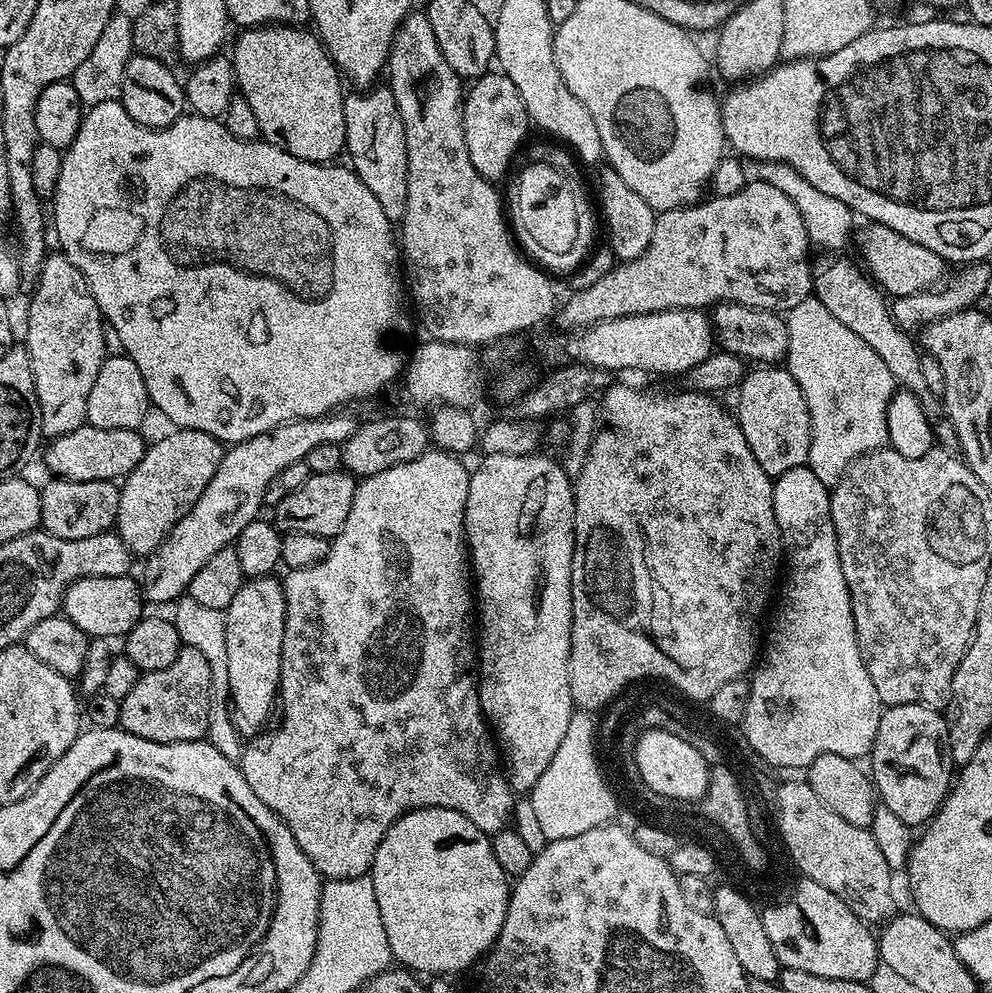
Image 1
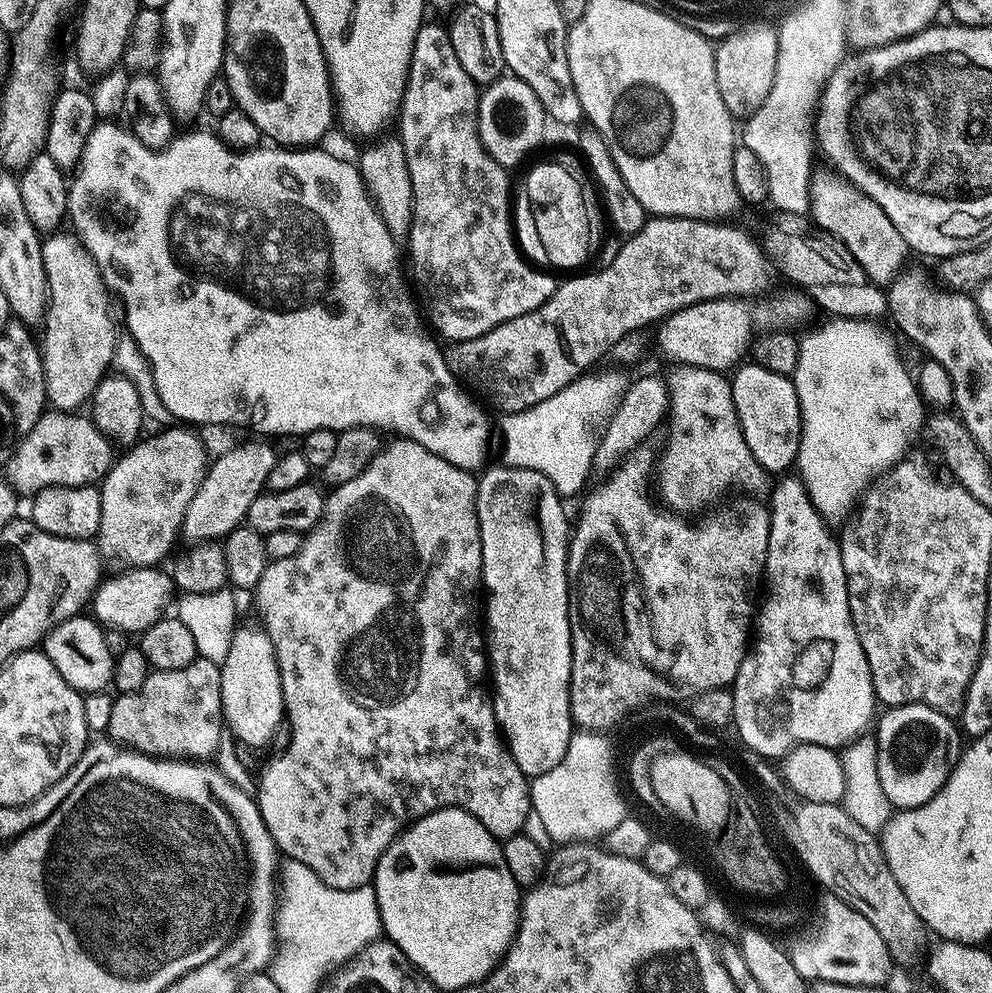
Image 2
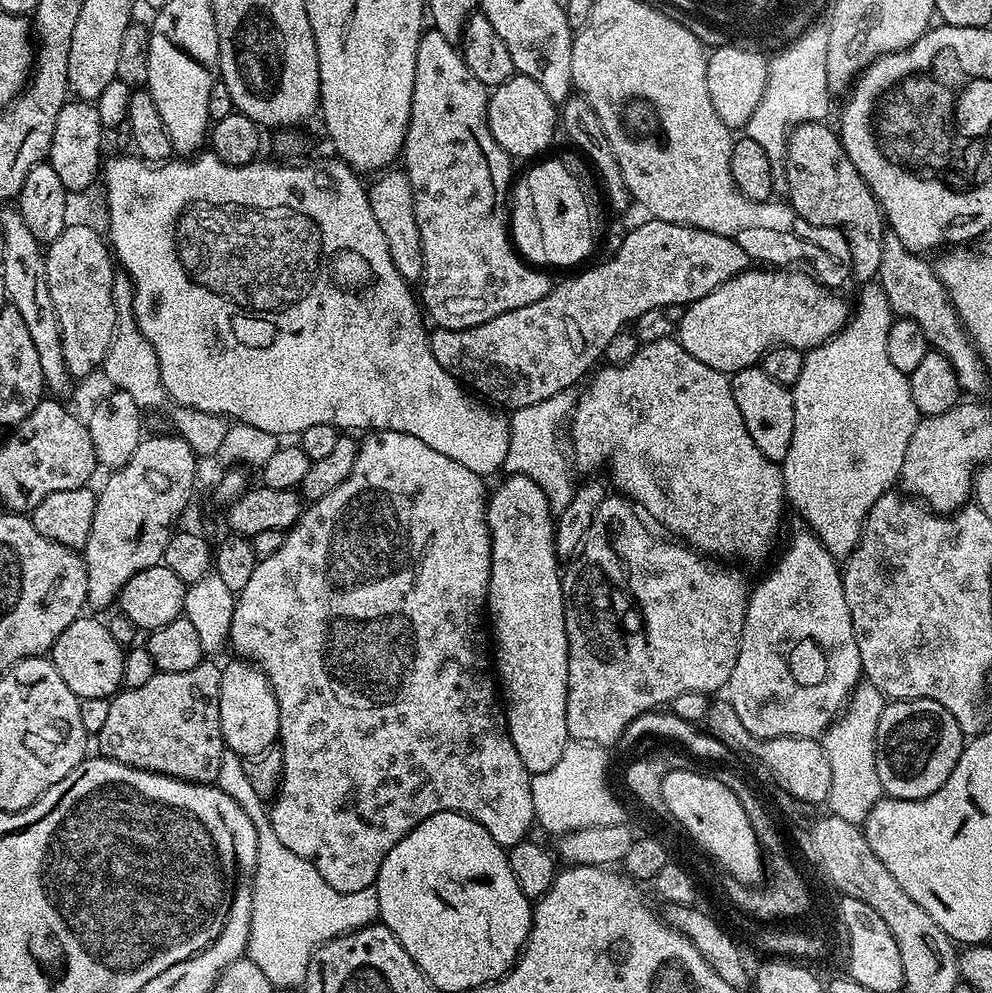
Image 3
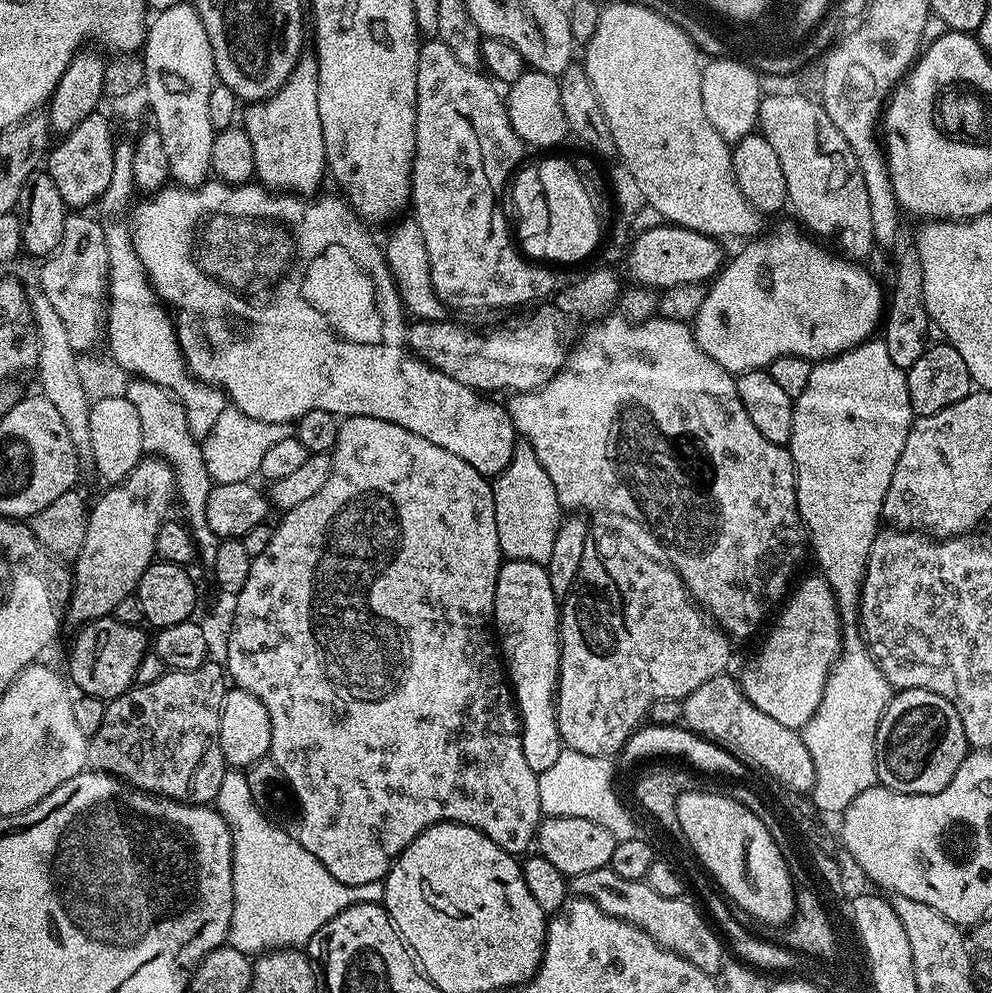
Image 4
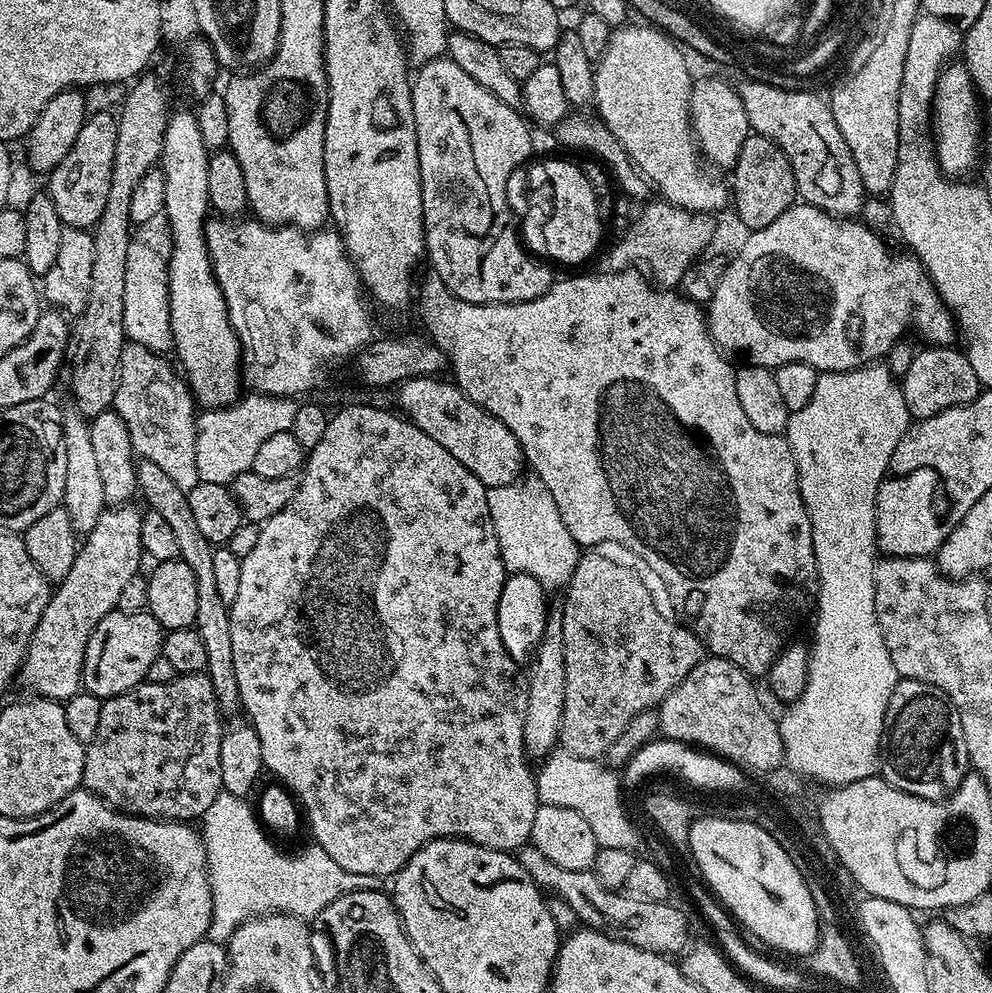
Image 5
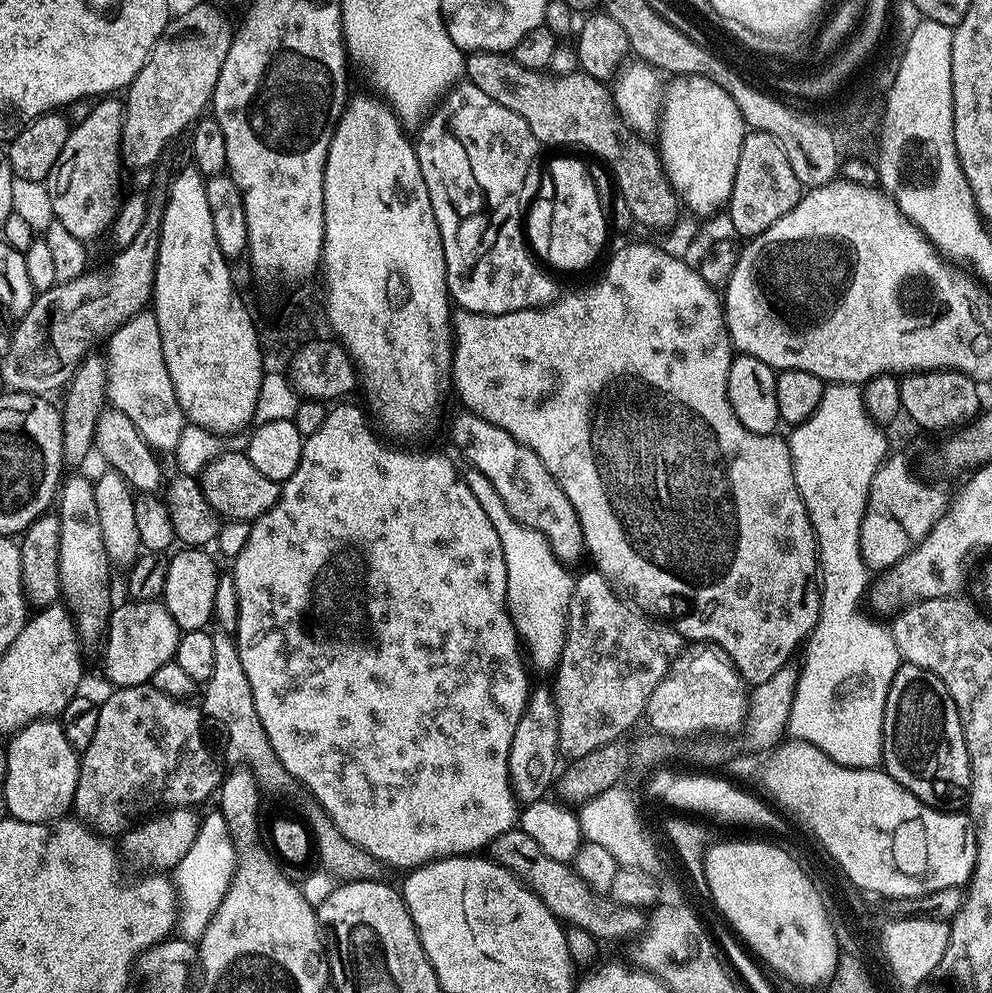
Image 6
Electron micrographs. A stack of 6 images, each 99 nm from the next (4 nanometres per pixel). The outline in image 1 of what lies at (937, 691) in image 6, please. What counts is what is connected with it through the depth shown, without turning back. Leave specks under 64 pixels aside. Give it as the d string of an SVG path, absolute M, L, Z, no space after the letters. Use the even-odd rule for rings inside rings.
M894 704L881 711L878 734L870 753L870 761L872 760L870 779L875 787L879 803L888 808L890 814L902 818L904 824L927 825L950 791L954 776L953 773L948 773L950 764L946 759L947 734L948 724L943 715L935 708L926 707L925 704Z

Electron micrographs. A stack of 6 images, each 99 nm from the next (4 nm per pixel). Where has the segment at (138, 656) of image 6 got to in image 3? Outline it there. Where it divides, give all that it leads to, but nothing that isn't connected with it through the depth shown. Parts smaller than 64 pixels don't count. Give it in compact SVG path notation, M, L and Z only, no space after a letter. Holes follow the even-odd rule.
M82 614L54 642L50 659L52 665L62 674L62 682L70 686L70 690L81 700L86 698L102 698L108 700L121 691L124 679L122 666L124 665L125 649L118 642L114 642L114 634L110 634L107 623L103 619L91 620L88 614Z

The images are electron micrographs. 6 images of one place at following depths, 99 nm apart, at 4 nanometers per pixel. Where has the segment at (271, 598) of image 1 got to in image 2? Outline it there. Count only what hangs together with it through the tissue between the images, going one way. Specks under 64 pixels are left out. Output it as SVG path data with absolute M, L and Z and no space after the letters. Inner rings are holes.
M241 623L230 638L230 650L220 665L222 678L222 710L227 731L245 749L260 748L272 740L272 735L285 723L282 678L276 661L276 651L263 627Z

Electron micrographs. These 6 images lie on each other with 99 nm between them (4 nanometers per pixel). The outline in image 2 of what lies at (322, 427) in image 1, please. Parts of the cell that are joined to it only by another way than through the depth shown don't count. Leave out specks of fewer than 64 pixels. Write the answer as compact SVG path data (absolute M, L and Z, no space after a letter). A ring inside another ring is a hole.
M252 439L256 440L237 443L230 454L224 454L209 463L202 486L198 486L198 494L194 494L194 498L190 498L190 506L186 506L182 536L189 540L189 545L223 541L225 536L247 521L250 504L265 491L278 452L268 445L271 443L267 439Z

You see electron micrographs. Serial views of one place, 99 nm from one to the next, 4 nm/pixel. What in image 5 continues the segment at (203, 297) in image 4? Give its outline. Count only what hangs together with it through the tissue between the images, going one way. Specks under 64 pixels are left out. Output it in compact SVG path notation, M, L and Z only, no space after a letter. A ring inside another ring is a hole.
M212 218L204 225L204 240L208 243L212 272L226 298L228 317L240 340L243 375L257 393L303 397L303 392L311 393L321 383L323 368L347 356L348 359L355 357L373 339L369 301L339 232L307 232L291 226L261 224L255 218ZM417 376L403 381L398 388L399 411L418 426L418 430L430 434L438 446L446 446L446 450L450 450L450 454L454 454L454 458L458 458L458 462L462 462L462 466L466 466L485 488L506 486L521 479L526 461L518 438L514 438L501 420L473 402L455 383L440 379L444 378Z

